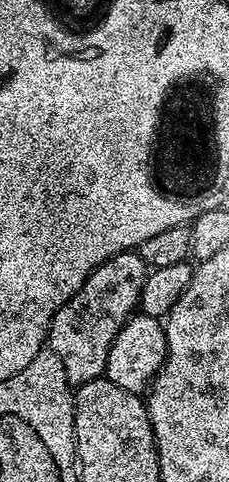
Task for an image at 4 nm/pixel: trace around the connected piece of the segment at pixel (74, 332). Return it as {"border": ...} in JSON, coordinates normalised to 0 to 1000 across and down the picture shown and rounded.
{"border":[[[555,519],[393,564],[328,614],[253,639],[201,687],[201,718],[271,747],[301,793],[389,793],[454,776],[489,710],[546,668],[598,649],[651,566],[620,531],[594,519]]]}

